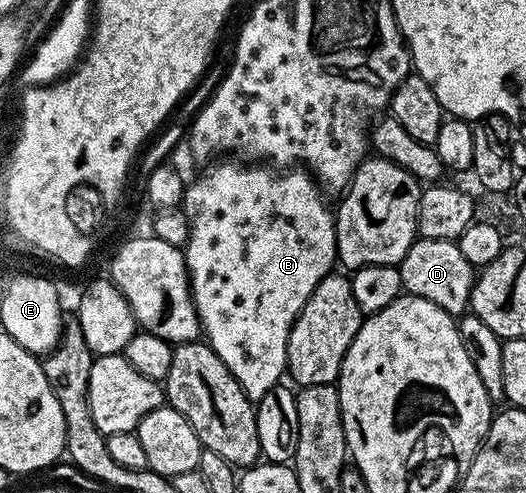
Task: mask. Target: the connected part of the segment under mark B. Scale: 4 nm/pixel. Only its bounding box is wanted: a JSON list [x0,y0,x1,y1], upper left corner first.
[182,162,337,400]

